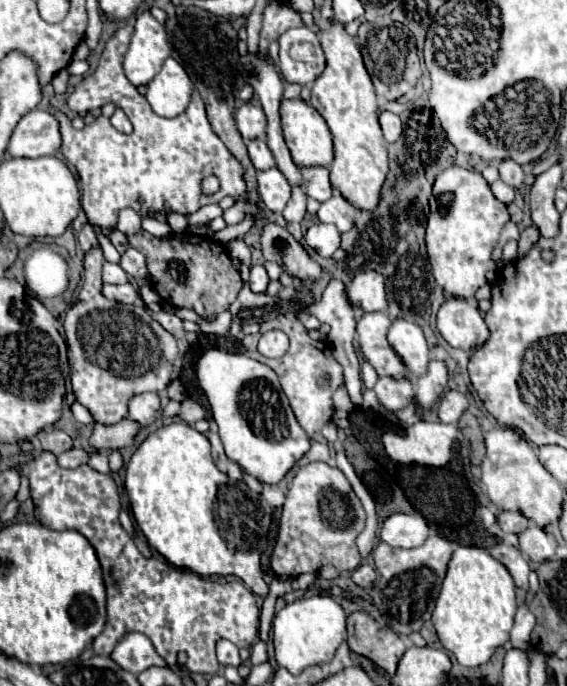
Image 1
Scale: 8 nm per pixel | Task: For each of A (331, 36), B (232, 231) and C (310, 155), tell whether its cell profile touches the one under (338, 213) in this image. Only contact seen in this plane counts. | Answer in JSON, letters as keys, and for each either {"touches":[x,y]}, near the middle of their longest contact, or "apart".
{"A":{"touches":[345,199]},"B":"apart","C":"apart"}

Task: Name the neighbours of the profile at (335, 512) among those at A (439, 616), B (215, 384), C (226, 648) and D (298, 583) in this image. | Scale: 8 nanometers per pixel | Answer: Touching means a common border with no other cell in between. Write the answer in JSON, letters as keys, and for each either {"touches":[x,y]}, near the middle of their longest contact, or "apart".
{"A":"apart","B":{"touches":[291,484]},"C":"apart","D":{"touches":[304,573]}}

